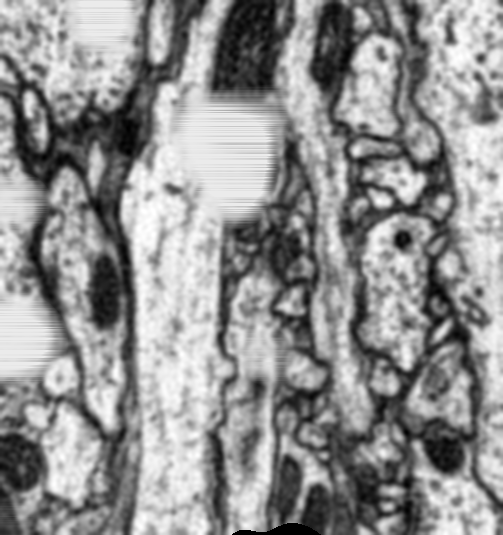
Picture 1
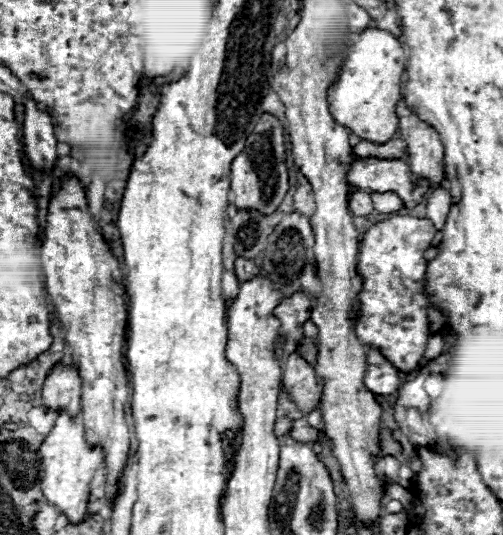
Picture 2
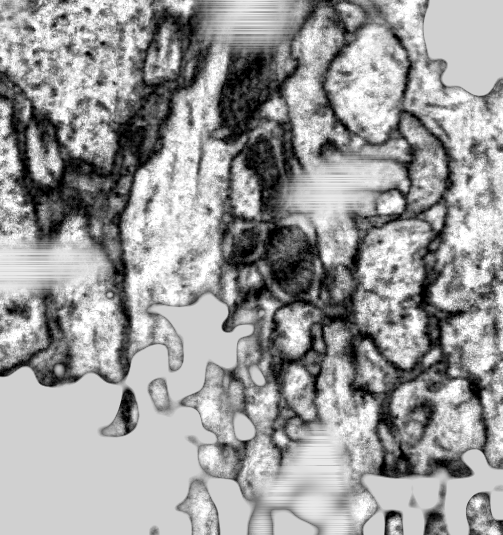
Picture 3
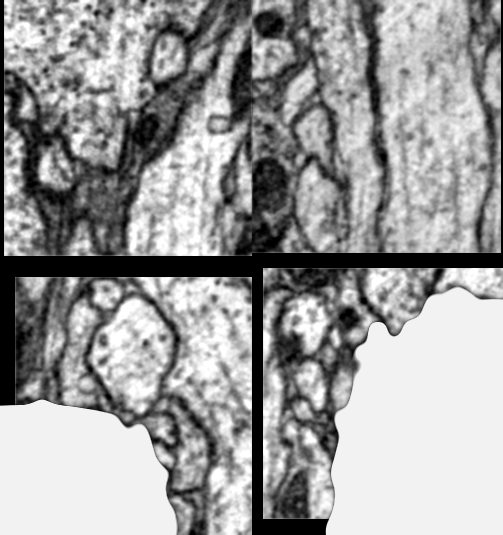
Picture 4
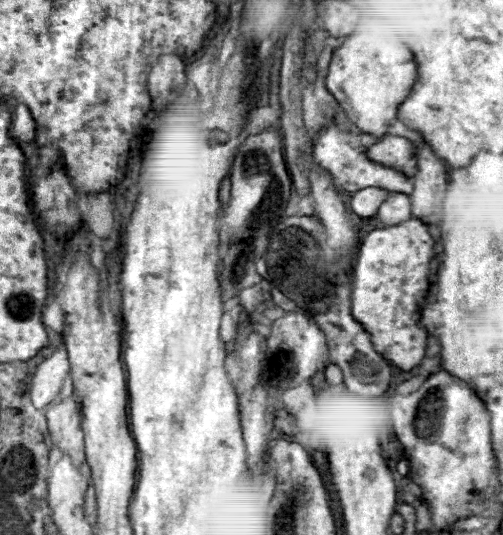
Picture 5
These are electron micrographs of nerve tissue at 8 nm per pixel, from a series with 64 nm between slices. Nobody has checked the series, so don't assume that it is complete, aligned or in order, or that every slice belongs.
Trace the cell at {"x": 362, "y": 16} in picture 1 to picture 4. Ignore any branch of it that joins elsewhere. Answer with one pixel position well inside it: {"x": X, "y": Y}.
{"x": 107, "y": 294}

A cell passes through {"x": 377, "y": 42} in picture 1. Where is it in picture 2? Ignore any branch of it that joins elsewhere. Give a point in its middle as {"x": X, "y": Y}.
{"x": 364, "y": 99}

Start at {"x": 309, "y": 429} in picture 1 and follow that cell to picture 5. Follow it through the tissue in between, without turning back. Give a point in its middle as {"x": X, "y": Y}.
{"x": 281, "y": 419}

